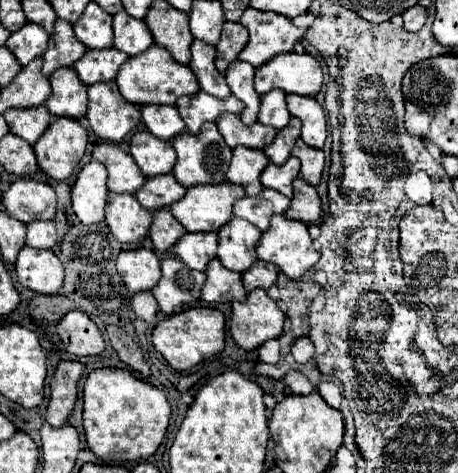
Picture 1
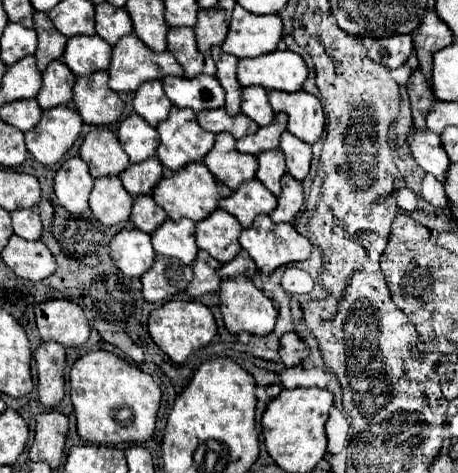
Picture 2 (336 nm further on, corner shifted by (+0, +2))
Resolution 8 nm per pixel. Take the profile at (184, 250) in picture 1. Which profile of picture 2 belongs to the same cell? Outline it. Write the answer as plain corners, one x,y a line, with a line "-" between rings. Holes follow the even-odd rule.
168,218
152,232
152,246
156,254
174,256
184,264
192,264
194,256
198,254
198,246
194,240
194,222
188,218

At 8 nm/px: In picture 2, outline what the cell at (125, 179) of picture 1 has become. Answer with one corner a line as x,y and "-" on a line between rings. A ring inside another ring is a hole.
104,128
90,130
84,136
84,142
80,146
80,158
90,166
92,178
118,176
130,166
128,156
122,150
114,132

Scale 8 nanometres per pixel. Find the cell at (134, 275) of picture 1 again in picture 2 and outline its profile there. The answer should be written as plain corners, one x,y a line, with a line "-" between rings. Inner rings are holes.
122,228
110,240
110,258
114,266
126,276
142,276
152,268
154,262
150,236
136,228

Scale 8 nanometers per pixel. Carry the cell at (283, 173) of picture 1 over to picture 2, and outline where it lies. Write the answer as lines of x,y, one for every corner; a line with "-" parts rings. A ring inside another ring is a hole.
276,148
276,150
262,152
260,156
256,156
256,160
258,160
256,178
258,178
274,196
278,196
278,192
280,192
280,178
286,174
282,150

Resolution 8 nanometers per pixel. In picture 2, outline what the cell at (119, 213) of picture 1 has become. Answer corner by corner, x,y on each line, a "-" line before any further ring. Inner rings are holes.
104,176
94,182
90,194
90,210
98,222
106,226
126,224
130,218
132,196
124,190
118,176

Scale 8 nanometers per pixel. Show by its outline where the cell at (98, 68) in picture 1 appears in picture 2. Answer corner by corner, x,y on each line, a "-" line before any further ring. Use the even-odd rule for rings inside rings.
72,36
68,38
62,62
76,74
76,76
90,76
98,70
106,70
110,62
112,46
94,36

